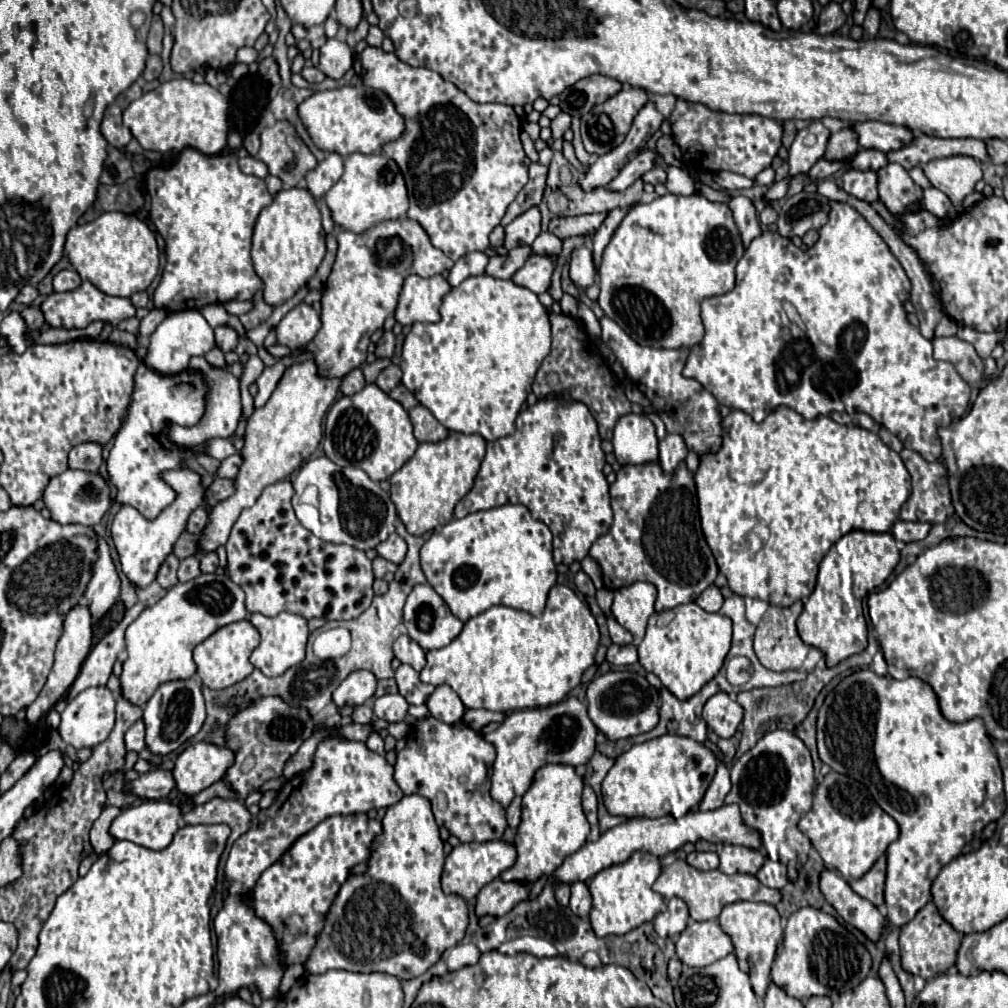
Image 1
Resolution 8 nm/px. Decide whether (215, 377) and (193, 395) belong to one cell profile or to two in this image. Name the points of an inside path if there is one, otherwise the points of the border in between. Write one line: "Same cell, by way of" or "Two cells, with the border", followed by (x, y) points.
Two cells, with the border (189, 369), (199, 371), (203, 375), (205, 384), (209, 389), (206, 395), (207, 405), (204, 416), (199, 422)

